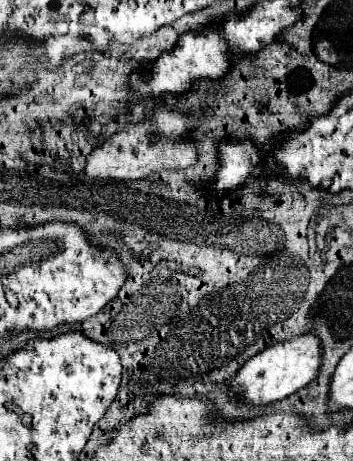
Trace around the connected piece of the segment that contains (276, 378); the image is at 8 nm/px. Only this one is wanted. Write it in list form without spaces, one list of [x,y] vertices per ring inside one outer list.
[[[298,335],[294,339],[286,339],[282,343],[274,343],[264,347],[256,357],[252,357],[238,375],[230,381],[234,391],[242,397],[246,397],[246,403],[252,405],[270,405],[274,401],[280,401],[298,389],[306,387],[318,377],[322,365],[322,345],[316,335]]]

